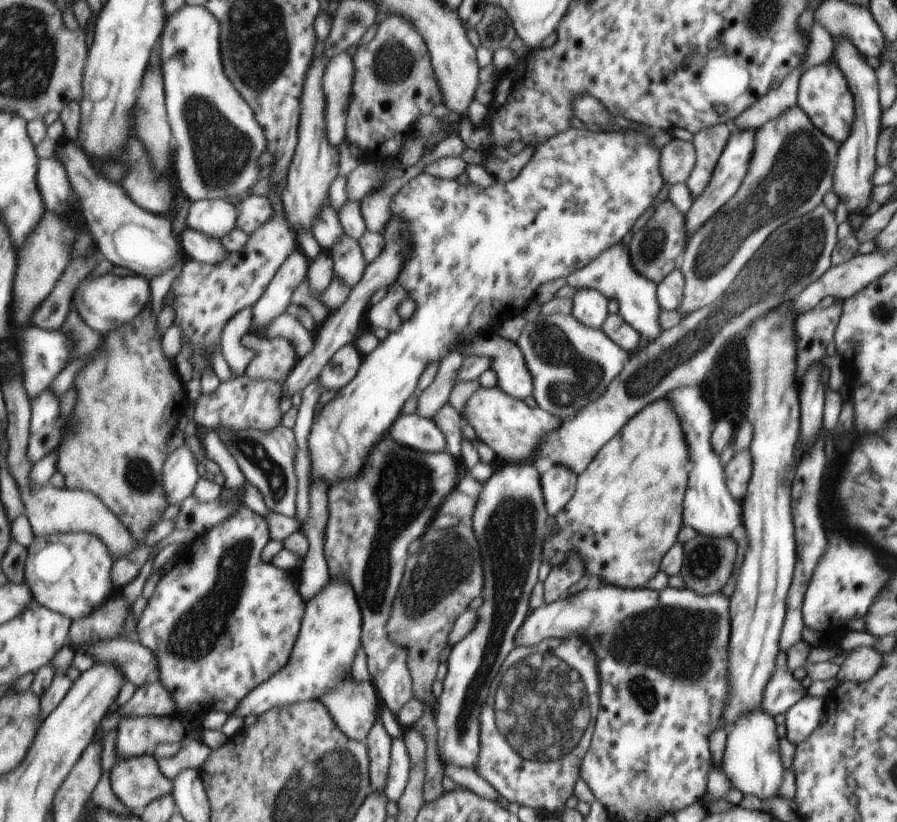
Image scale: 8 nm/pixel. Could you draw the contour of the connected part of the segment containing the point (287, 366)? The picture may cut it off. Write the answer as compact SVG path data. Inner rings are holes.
M245 332L243 346L253 350L255 354L246 374L253 380L275 380L284 383L299 364L295 348L284 337L264 339L254 333Z

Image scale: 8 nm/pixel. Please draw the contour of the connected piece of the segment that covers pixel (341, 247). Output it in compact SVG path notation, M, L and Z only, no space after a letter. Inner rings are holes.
M343 234L343 238L331 250L335 274L352 289L360 281L367 265L358 240L349 238L349 234Z

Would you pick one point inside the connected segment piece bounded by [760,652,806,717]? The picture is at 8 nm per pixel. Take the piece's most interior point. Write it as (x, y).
(783, 690)

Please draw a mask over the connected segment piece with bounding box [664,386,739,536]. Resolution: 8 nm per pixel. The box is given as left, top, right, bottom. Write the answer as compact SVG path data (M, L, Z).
M699 386L675 388L664 396L673 402L677 418L681 418L681 428L685 428L685 444L689 444L689 492L685 492L685 524L707 536L729 536L729 532L739 524L739 504L731 498L725 488L725 476L719 456L709 444L709 428L713 424L711 410L703 400Z

